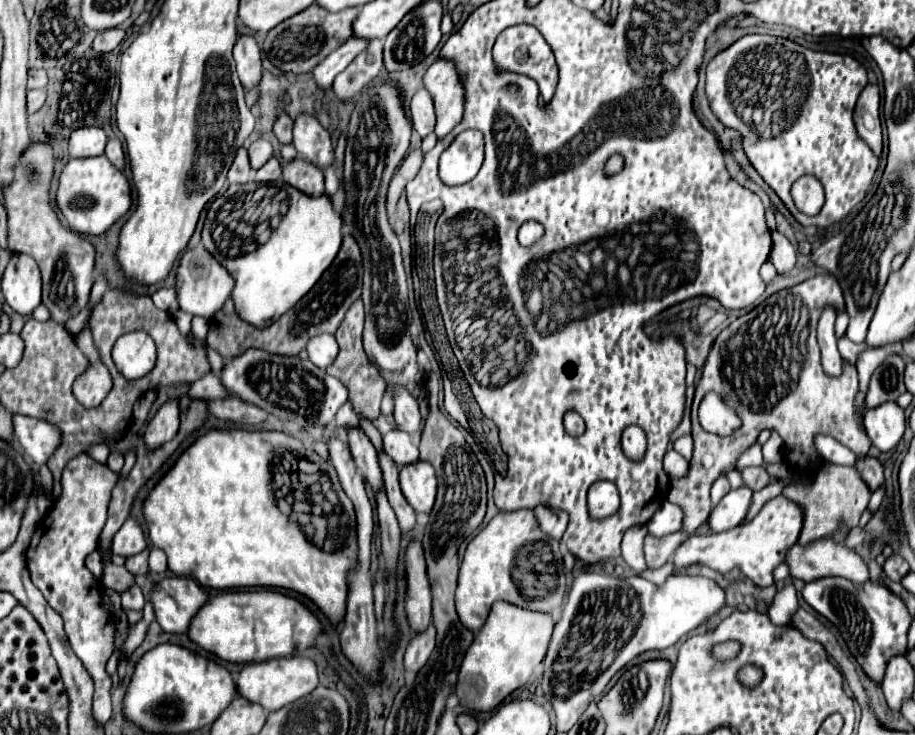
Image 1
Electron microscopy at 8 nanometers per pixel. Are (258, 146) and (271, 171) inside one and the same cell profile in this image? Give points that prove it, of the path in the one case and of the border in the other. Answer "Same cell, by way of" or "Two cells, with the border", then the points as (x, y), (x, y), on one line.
Two cells, with the border (255, 172), (276, 155)

